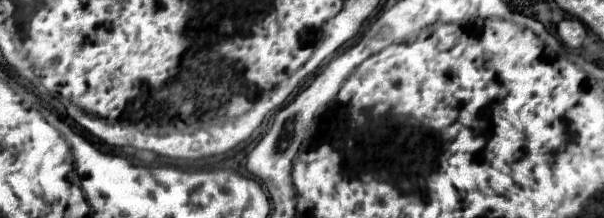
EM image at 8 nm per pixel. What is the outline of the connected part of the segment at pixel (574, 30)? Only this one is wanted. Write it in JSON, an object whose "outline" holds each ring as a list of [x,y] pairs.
{"outline":[[[564,19],[558,23],[558,37],[568,49],[580,49],[586,39],[586,27],[576,19]]]}

